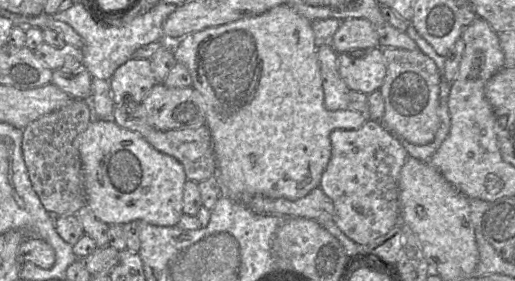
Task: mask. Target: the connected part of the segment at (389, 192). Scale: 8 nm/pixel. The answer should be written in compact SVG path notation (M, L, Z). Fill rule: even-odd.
M368 119L359 129L335 129L330 134L331 158L325 168L319 188L332 200L334 222L355 243L366 246L400 225L399 177L408 154L399 139L381 122Z

